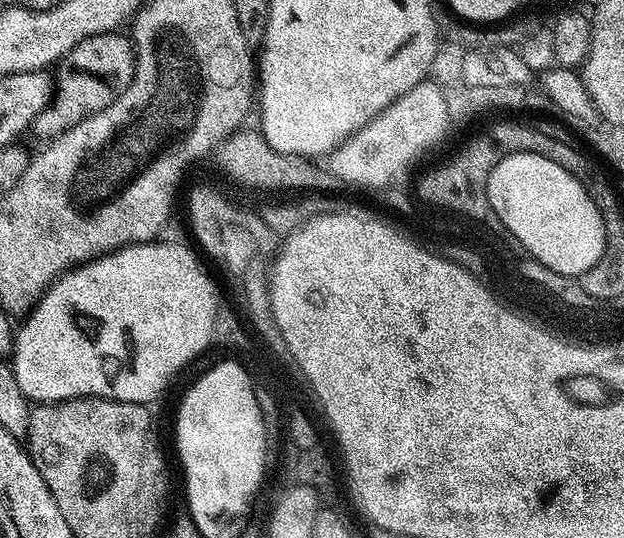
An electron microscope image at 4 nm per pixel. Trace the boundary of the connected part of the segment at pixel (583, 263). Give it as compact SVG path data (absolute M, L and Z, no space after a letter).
M529 153L508 155L491 170L487 182L487 196L496 215L507 226L508 231L516 236L516 240L540 264L552 269L553 272L563 274L564 277L576 277L590 271L600 260L606 247L606 233L602 214L598 211L598 203L594 201L589 189L573 178L553 158Z

